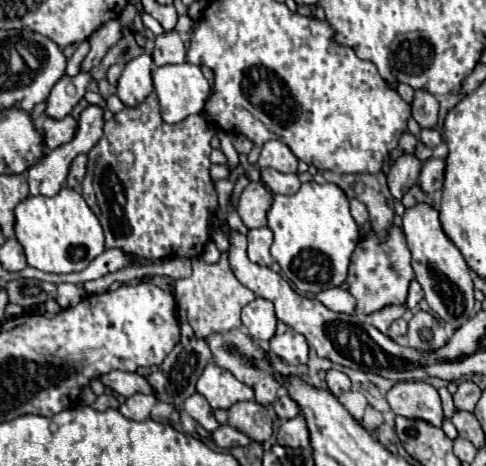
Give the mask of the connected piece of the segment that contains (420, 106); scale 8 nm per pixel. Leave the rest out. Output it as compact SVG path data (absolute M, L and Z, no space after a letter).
M417 90L415 92L415 100L411 104L413 108L413 118L417 120L417 124L421 128L437 128L437 114L439 114L439 100L425 92L425 90Z

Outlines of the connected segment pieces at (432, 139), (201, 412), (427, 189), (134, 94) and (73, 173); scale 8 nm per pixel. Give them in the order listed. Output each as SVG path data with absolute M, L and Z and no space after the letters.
M421 130L419 140L421 140L425 146L429 146L429 148L435 148L435 146L439 146L439 144L443 142L443 138L441 138L441 134L439 134L437 130Z
M193 394L189 400L185 400L183 410L185 410L191 418L195 418L195 420L197 420L205 430L209 430L209 432L213 432L213 430L217 430L217 428L221 426L221 424L217 424L209 402L207 402L201 394Z
M429 158L423 164L419 184L425 194L435 194L443 188L443 170L445 170L445 162L439 158Z
M139 54L125 64L125 70L117 84L117 96L125 106L137 106L153 92L153 60L149 54Z
M79 154L73 164L71 164L71 170L69 170L69 176L67 176L67 186L73 188L73 190L79 190L81 184L83 184L83 178L85 178L85 168L87 168L87 156L85 154Z

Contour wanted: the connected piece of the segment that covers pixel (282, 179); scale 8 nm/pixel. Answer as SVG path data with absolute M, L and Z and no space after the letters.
M261 168L261 178L273 194L293 194L301 188L301 180L297 174L283 174L273 168Z

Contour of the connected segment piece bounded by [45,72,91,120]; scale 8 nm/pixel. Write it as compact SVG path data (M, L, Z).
M81 72L73 78L63 76L55 88L51 90L49 98L47 98L47 110L45 114L51 118L65 118L71 114L71 110L77 106L77 102L85 96L87 84L89 84L89 72Z

